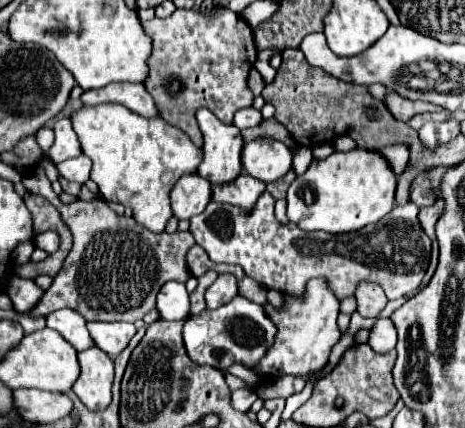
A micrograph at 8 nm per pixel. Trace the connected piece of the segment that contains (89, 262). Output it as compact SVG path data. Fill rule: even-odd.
M35 167L23 175L29 193L43 195L63 217L73 233L73 249L67 255L53 285L43 293L39 305L27 311L29 317L47 317L57 309L75 309L85 321L137 321L155 307L155 295L167 281L185 283L189 267L185 255L195 243L191 231L151 233L135 219L115 215L105 201L75 201L65 205L45 175L43 167ZM111 255L115 257L111 259Z

